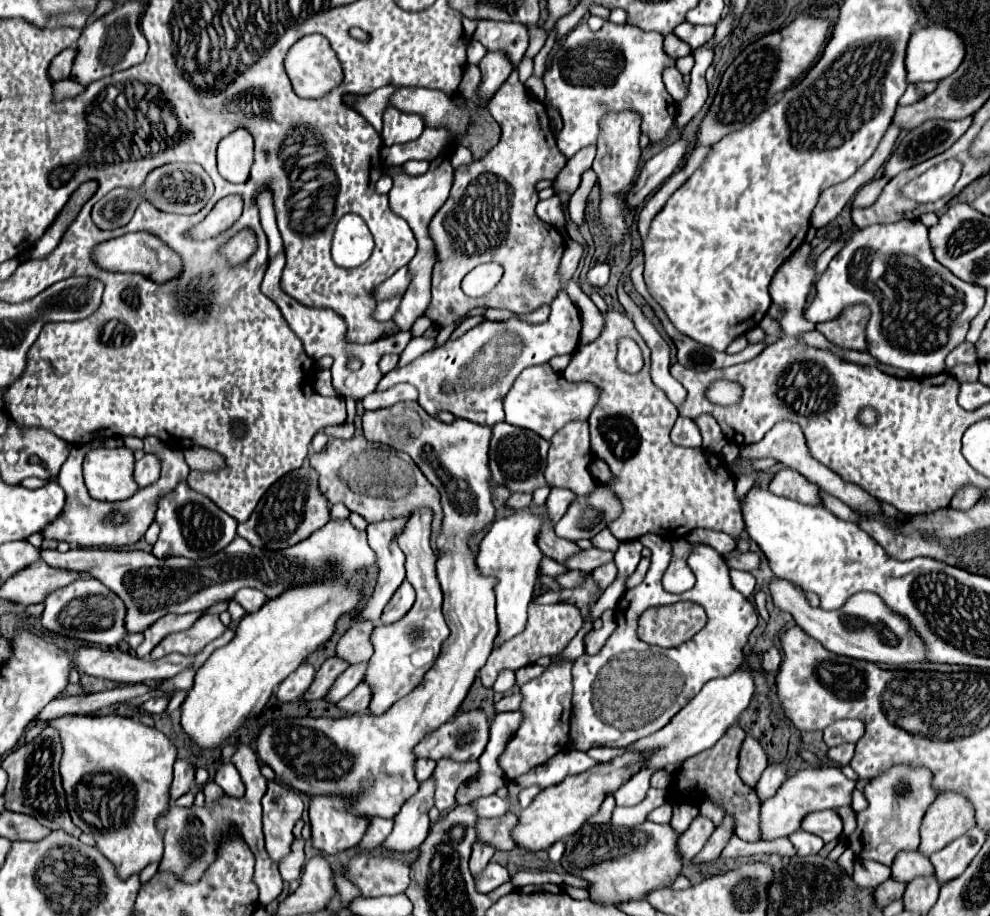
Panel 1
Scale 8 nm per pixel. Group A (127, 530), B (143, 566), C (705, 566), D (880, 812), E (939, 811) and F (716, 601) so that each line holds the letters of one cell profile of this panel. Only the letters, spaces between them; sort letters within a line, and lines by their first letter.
A
B
C F
D
E

